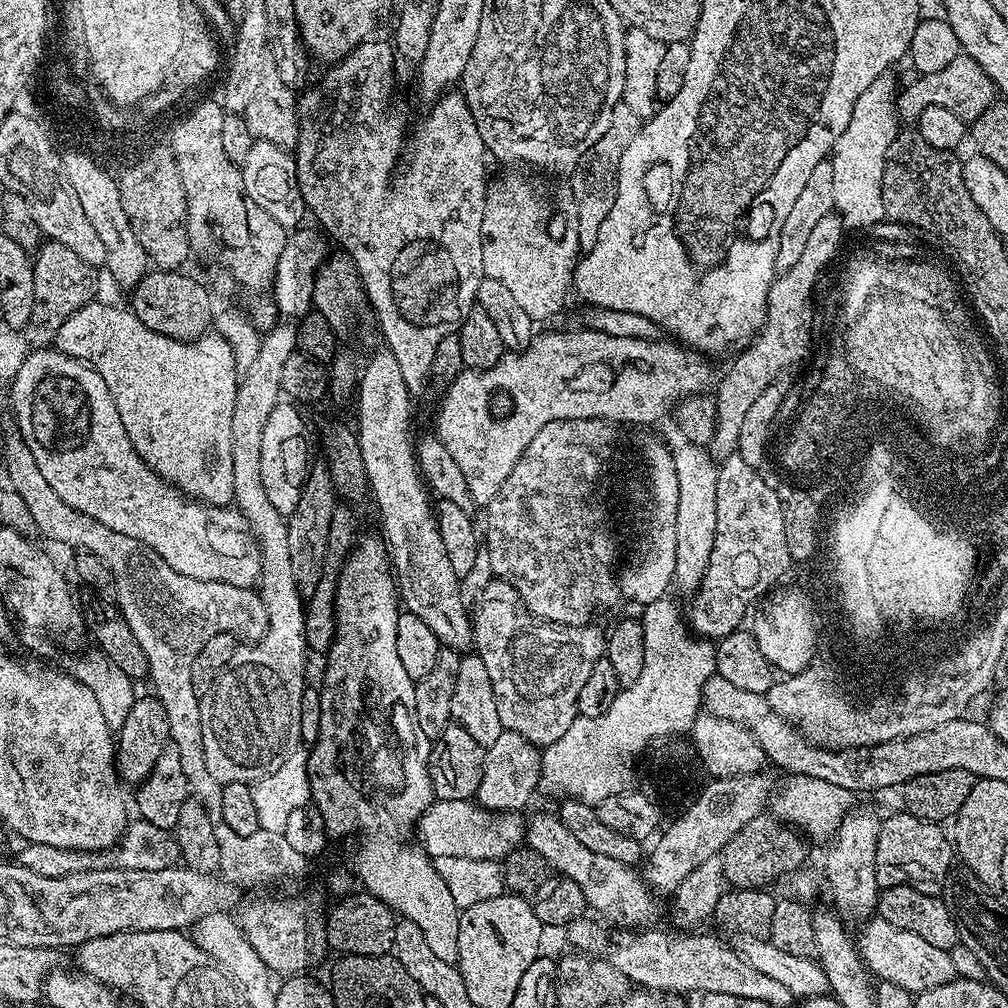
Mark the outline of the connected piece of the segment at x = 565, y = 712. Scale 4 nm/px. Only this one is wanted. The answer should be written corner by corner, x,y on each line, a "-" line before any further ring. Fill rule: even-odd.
493,578
482,589
471,617
474,652
482,658
490,673
490,686
494,686
494,702
498,704
498,718
504,729
522,734
522,738
537,746
558,742
558,738
562,738
562,734
566,734
566,730
570,730
576,720
578,694
582,691
583,684
590,679
594,662
605,655
605,633
600,633
596,626
566,628
536,619
522,602
518,590
499,578

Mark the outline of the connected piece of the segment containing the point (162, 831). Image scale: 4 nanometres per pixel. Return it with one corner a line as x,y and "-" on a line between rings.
139,818
133,819
124,831
124,837
113,848
102,852
83,852
45,844
23,845
18,862
26,866
26,870
34,870
48,878
62,878
66,874
88,872
91,868
121,868
122,870
166,870
177,867
182,857
175,835
167,828
150,826
150,822

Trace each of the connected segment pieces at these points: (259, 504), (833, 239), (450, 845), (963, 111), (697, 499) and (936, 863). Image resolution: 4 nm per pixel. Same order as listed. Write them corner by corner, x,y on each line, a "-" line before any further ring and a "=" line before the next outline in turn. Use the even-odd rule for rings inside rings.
284,322
288,324
278,324
269,332
263,333
260,341
260,349
254,363
243,371
236,385
236,397
234,398
234,415
232,416
230,425
230,459
234,465
234,498
232,504
242,513
248,523
248,530
252,533
252,537
256,539
256,544
260,548
260,578
258,581
258,591
262,602
266,608
268,615
268,629
261,640
245,643
243,646
237,647
236,653
230,658
230,662
226,662
226,666
222,666
222,670
218,674
218,678
214,678
214,686
210,686
210,690
206,690
206,694
200,697
201,718
202,718
202,743
205,751
206,769
210,770
210,775
216,778
218,783
225,785
230,782
242,782
243,784
252,784
260,780
263,776
274,774
274,770
278,770
278,766
282,766
282,762
286,762
286,758
290,758
290,754
294,754
301,747
300,738
300,711
302,710
302,694
306,687
304,681
304,655
309,655
310,649
307,644
306,634
304,633
304,614
305,601
301,598
302,592
296,582
296,571
292,568
290,562
290,542
288,541
288,522
285,513
274,510
274,505
270,502
270,498
266,494
266,486
262,483
262,434
266,431
266,421
270,418
270,413
274,411
274,406
278,406
282,402
282,369
285,368
290,354
297,351
296,347
296,324
292,322
=
835,215
824,216
818,226
814,226
806,247
798,257
798,262
790,266
790,270
780,272
773,279
768,291
766,318
759,332
739,349
740,352
732,360
732,365
724,372
714,388
716,401
716,425
714,438
706,446
713,457
723,458
733,455
738,446
738,433
742,431
742,422
761,389
772,377
785,375
791,364
796,364
804,356
804,351
814,340
814,305
812,291
816,288
816,279
820,276
824,264
828,264
841,251
840,228
842,224
=
436,800
420,815
419,821
414,829
415,835
420,835
418,839
419,847
423,848
429,856
435,858
441,856
442,858
478,858
479,860
495,860
497,862
503,861
504,857
508,856
516,848
521,847
526,840
526,820
520,812
489,812
488,809
480,807
479,804
472,800
=
963,52
939,72
917,75
915,79
897,93
896,110
901,121
912,121
912,123
919,121
922,110
929,106
941,106
953,111
965,122
971,122
984,114
992,103
995,103
998,94
991,78
=
680,442
672,452
674,474
678,480
678,506
676,507
676,524
674,526
674,542
676,543
676,561
674,562
674,584
678,589
695,593
706,574
706,566
710,566
710,550
714,550
714,534
718,526
718,502
716,501
717,463
701,445
=
899,810
893,816
883,817
878,834
878,846
876,847
876,877
881,889
894,886
910,886
914,890
922,890
922,894
937,895
944,887
944,880
954,868
954,845
949,833
944,832
939,823
931,820
920,820
912,816
907,810

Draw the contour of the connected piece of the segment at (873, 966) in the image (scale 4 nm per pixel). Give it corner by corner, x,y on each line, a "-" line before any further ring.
878,914
865,919
863,924
864,929
858,935
860,959
877,981
894,982
894,986
902,986
910,993
919,994
927,988
942,986
957,979
949,949
930,946
930,942
925,942
919,934
910,934
910,930
890,926
890,922

